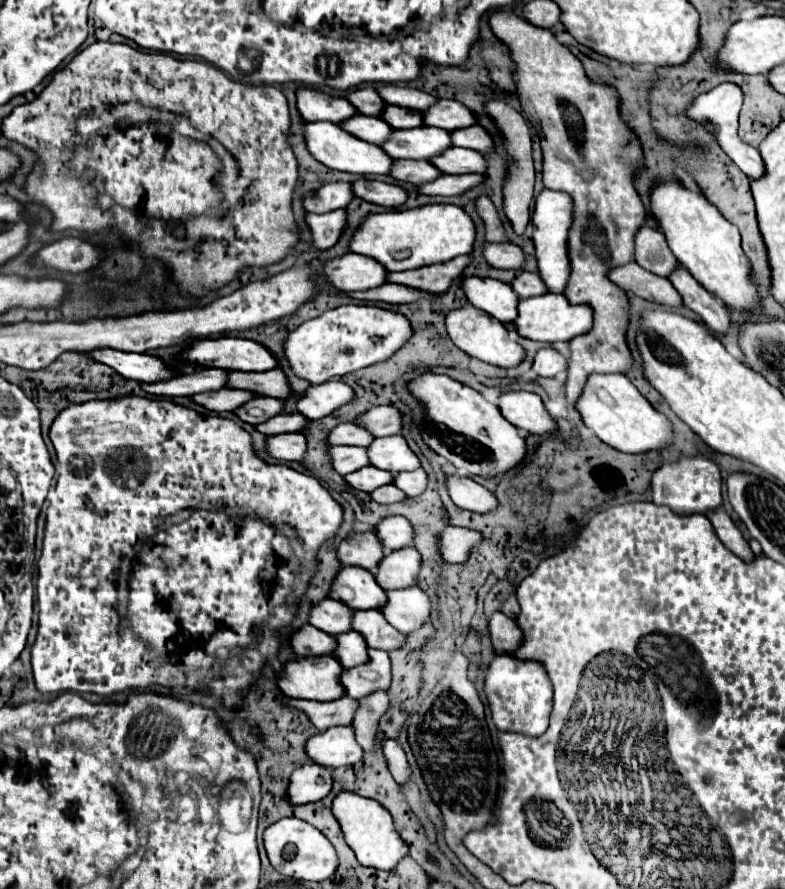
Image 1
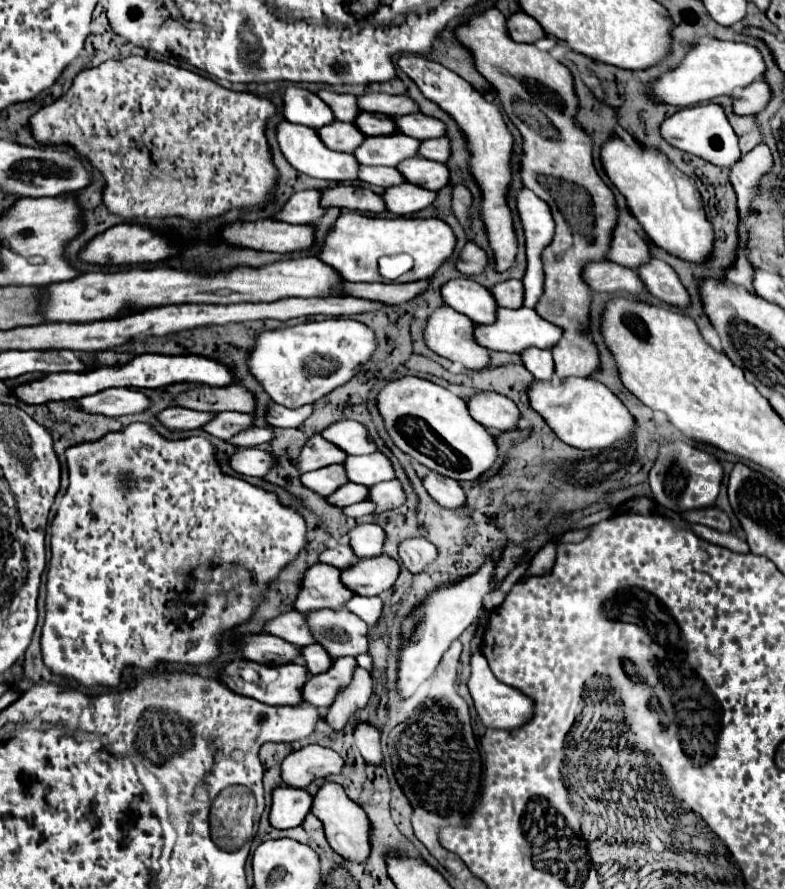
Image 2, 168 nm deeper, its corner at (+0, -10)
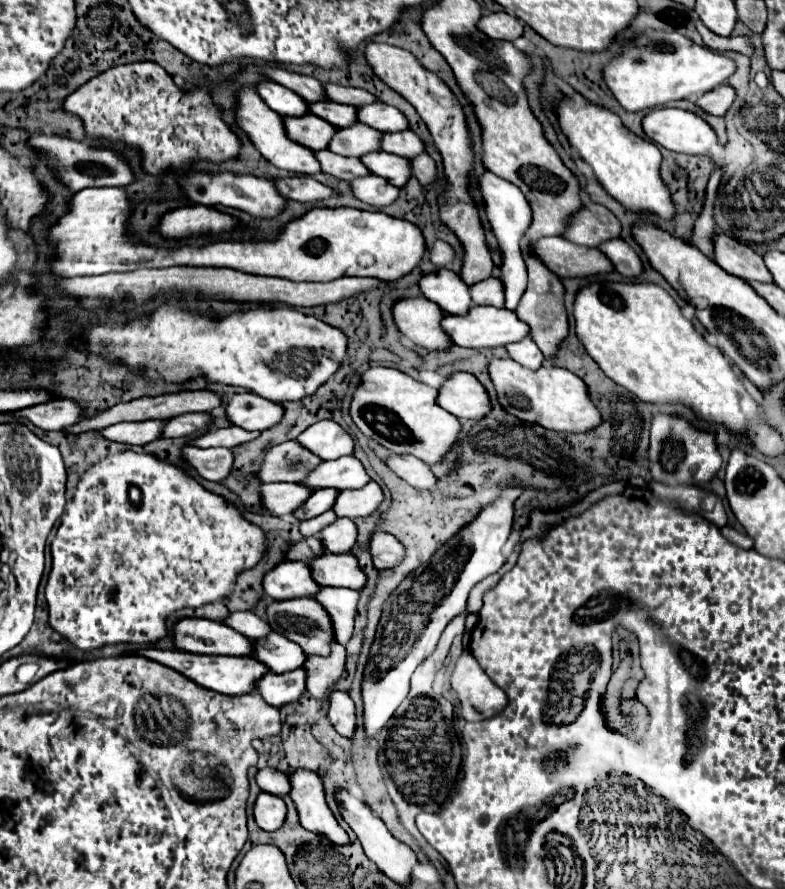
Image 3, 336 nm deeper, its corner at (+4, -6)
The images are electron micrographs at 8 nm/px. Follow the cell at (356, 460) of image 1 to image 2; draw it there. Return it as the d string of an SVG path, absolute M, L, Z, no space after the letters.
M333 464L327 468L319 468L313 472L307 472L301 476L301 486L309 488L311 492L317 492L319 496L329 496L339 486L345 484L345 470L341 464Z

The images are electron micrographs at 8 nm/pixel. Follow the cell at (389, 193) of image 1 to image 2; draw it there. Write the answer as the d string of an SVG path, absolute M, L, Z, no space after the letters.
M335 186L321 190L321 204L325 208L337 206L347 210L359 210L359 212L385 212L385 204L379 194L373 194L367 188L361 186Z

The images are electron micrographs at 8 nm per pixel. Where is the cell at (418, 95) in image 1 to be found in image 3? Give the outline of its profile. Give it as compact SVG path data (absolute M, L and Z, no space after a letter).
M325 84L325 90L329 92L331 102L349 104L349 106L355 106L355 108L377 102L377 96L373 96L371 92L361 90L361 88L345 88L345 86L339 86L339 84Z

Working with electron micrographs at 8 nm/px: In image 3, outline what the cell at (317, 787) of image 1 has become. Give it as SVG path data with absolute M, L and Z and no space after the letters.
M261 792L255 806L253 806L253 816L255 816L255 822L261 830L273 832L283 826L285 816L287 816L287 806L279 796Z

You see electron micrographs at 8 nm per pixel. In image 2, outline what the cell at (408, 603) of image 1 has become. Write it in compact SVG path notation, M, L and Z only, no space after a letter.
M353 596L353 600L349 600L349 604L345 604L345 608L349 612L353 612L355 616L359 616L361 620L365 620L367 624L375 624L381 618L383 602L381 602L381 598Z

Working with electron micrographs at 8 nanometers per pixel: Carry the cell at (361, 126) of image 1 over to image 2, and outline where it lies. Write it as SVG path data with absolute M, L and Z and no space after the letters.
M333 120L333 124L325 124L325 128L319 128L317 134L321 136L321 142L335 152L353 152L365 140L365 134L361 134L355 124L343 124L337 120Z

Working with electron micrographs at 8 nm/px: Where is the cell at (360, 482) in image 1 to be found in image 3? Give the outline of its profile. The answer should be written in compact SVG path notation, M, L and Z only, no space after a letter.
M321 488L321 490L315 490L309 500L297 508L295 512L295 518L297 520L307 520L307 518L313 518L313 516L319 516L323 514L325 510L331 510L335 500L339 496L339 490L337 488Z

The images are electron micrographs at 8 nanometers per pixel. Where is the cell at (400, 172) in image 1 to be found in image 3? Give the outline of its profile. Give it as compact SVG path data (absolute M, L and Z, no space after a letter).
M329 150L317 152L317 158L321 160L325 174L337 176L341 180L355 180L355 178L361 178L361 176L371 176L369 168L359 158L339 156L339 154L329 152Z

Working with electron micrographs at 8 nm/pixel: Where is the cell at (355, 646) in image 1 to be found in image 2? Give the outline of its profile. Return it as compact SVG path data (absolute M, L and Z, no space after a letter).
M319 644L303 646L301 648L301 658L303 658L305 668L309 668L309 674L325 672L333 664L333 660L327 656L327 652Z

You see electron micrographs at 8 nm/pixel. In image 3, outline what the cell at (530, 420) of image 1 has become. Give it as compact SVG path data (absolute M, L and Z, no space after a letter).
M467 372L453 374L439 390L437 400L445 410L461 420L481 420L493 410L491 396L485 386Z

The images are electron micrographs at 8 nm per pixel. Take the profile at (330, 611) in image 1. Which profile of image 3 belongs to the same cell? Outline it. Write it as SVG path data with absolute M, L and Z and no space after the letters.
M235 612L233 616L229 616L229 620L223 620L223 622L227 622L231 628L237 628L237 632L241 632L243 636L249 636L251 640L265 638L273 632L271 624L253 612Z

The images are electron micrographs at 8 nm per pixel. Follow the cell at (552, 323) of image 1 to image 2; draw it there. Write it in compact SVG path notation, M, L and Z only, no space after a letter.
M499 308L497 310L497 322L493 324L483 324L483 326L475 326L473 330L477 344L485 346L487 350L501 350L501 352L523 352L529 346L535 348L553 348L557 344L557 340L561 338L563 330L547 320L543 320L535 310L531 308L517 308L517 310L509 310L509 308Z

